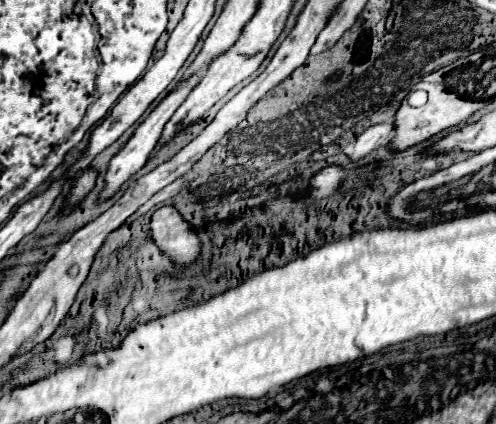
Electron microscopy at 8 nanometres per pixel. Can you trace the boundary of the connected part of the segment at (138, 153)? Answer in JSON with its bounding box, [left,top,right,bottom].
[102,69,206,199]

